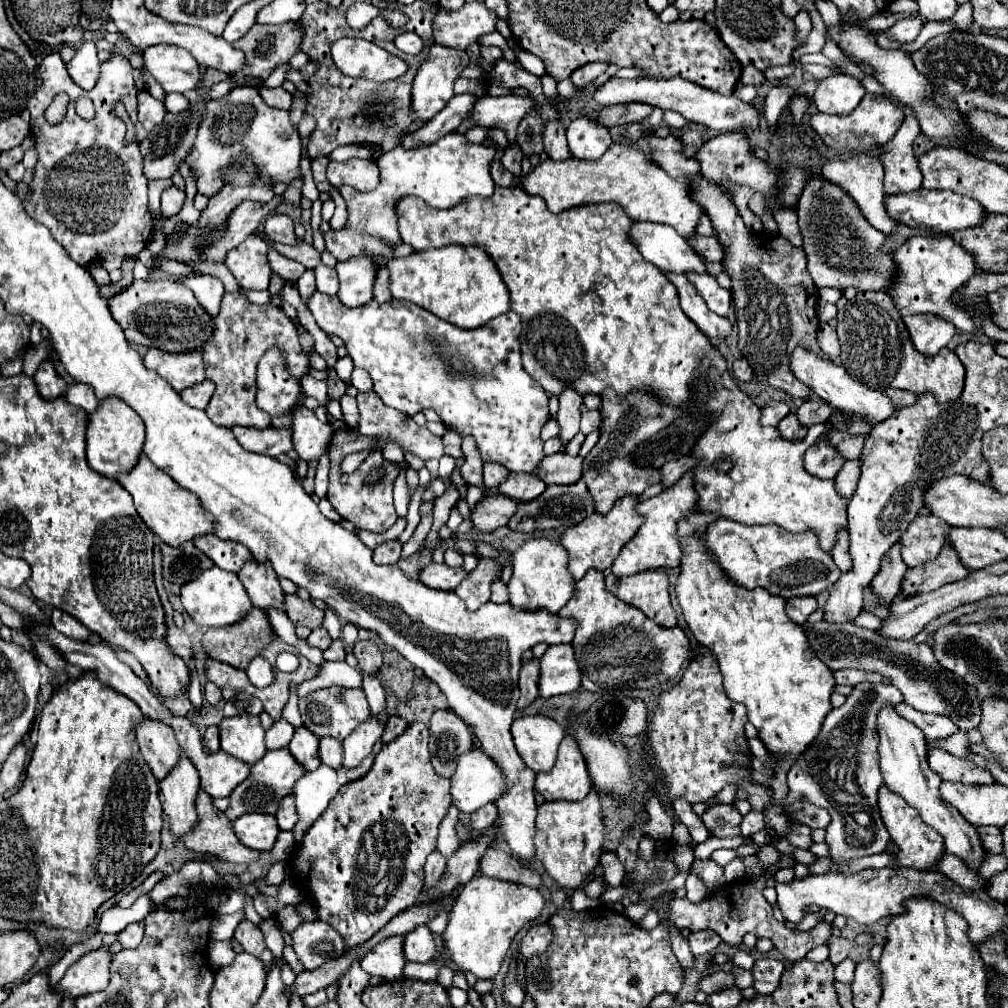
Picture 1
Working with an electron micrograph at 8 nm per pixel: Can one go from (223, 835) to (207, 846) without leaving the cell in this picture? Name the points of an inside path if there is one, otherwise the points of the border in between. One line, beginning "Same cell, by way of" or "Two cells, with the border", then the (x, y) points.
Same cell, by way of (215, 842)

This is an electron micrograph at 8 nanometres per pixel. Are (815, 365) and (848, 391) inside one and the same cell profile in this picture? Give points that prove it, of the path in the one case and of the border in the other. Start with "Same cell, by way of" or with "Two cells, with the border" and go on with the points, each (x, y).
Same cell, by way of (833, 377)

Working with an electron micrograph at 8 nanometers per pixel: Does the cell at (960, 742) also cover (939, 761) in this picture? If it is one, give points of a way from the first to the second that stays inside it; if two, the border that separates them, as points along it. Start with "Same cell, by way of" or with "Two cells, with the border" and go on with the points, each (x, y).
Two cells, with the border (927, 747), (943, 747), (944, 750), (950, 751), (950, 754), (953, 754), (958, 758), (967, 758)

